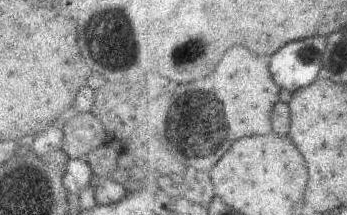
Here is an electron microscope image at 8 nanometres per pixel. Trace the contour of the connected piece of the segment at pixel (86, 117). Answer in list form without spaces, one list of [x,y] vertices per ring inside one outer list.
[[[71,113],[62,130],[64,132],[61,148],[70,159],[85,158],[88,152],[99,148],[105,140],[105,127],[101,120],[89,113]]]

